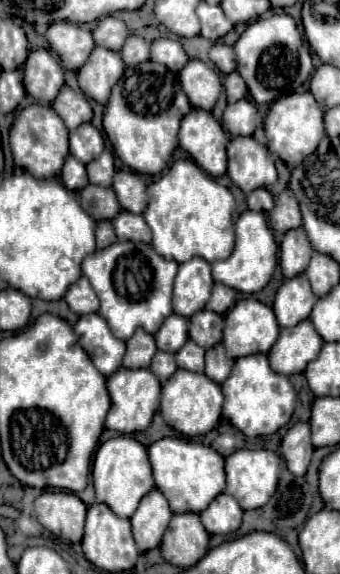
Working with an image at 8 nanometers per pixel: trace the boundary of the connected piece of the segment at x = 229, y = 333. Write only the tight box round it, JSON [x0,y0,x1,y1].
[222,299,280,359]

